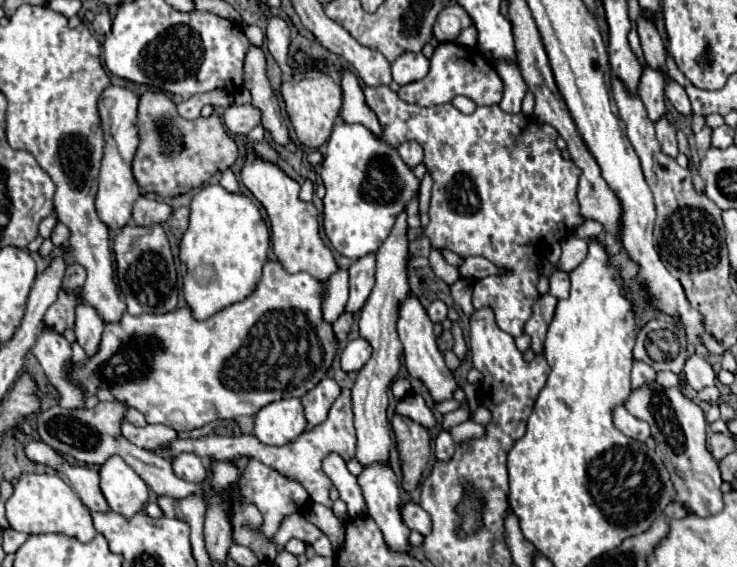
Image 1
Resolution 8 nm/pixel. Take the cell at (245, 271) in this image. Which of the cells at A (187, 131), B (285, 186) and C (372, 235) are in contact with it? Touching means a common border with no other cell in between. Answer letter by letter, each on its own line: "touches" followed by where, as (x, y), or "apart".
A: touches (200, 186)
B: touches (270, 240)
C: apart

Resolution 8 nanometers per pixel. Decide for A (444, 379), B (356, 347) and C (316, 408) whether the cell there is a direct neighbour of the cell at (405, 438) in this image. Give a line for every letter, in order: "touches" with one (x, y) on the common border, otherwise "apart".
A: apart
B: apart
C: apart

